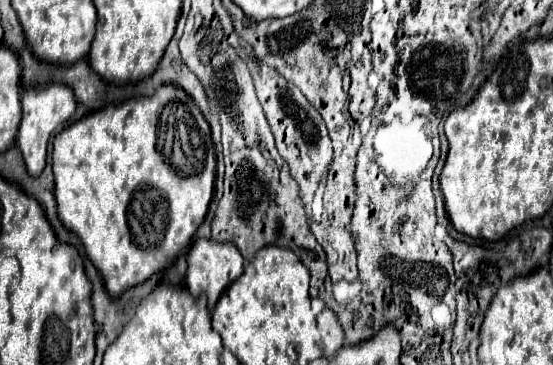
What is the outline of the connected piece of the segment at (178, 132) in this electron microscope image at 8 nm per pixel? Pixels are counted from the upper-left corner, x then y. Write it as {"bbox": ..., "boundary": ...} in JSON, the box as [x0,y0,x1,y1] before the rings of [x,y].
{"bbox":[52,84,216,296],"boundary":[[[162,84],[152,96],[100,108],[64,128],[54,138],[52,170],[58,218],[80,236],[88,258],[104,278],[108,294],[118,296],[170,266],[180,250],[192,242],[214,194],[216,154],[210,126],[194,100],[182,88]]]}

